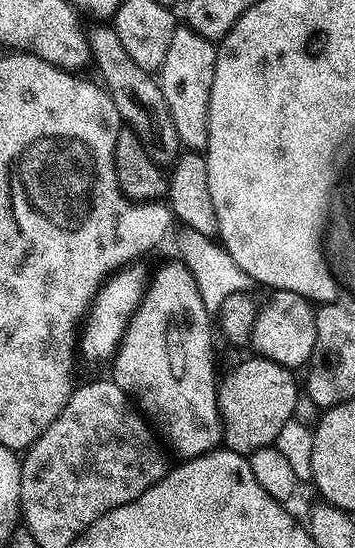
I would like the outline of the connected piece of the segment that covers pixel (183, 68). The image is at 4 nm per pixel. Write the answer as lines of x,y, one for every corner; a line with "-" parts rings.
177,27
165,63
157,71
157,80
165,103
169,103
169,115
173,115
173,127
177,127
179,144
189,151
203,151
209,139
209,99
213,91
213,75
217,71
216,42
205,39
192,29

